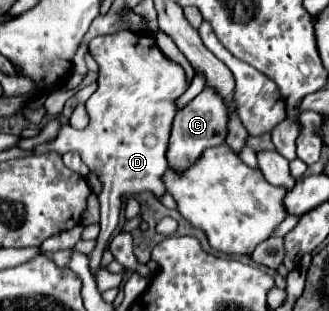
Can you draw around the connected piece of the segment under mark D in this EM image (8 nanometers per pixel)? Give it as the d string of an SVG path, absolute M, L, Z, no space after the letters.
M127 29L109 36L97 36L89 44L89 54L99 64L99 88L87 100L87 112L91 116L89 126L77 130L62 124L51 144L37 146L37 154L45 150L57 150L61 154L79 150L81 160L103 182L103 192L99 194L101 234L89 254L89 270L95 276L101 268L101 256L119 224L117 212L121 208L121 196L141 190L153 192L155 198L165 194L165 146L169 142L173 114L177 112L175 100L187 90L187 82L183 68L159 52L153 36L143 34L137 38L137 34Z

